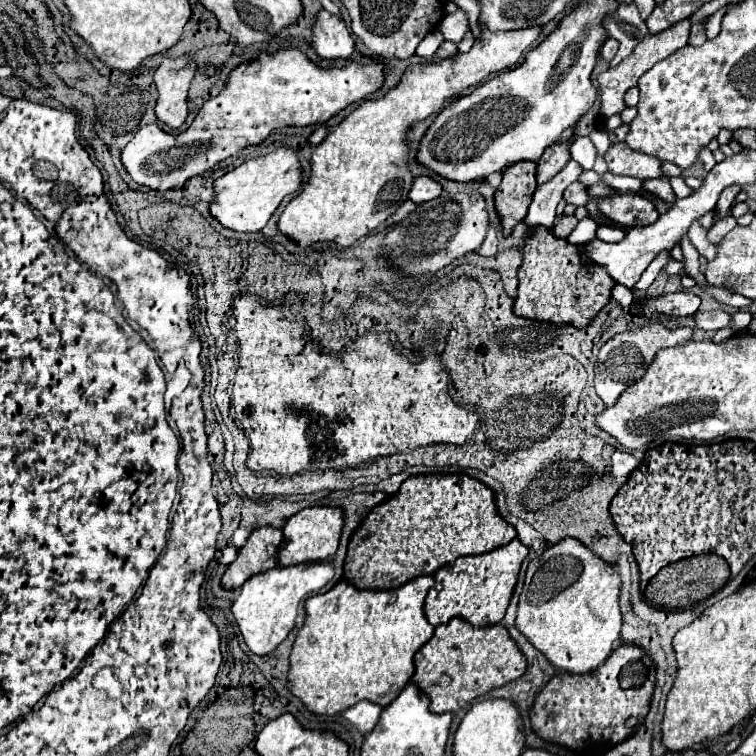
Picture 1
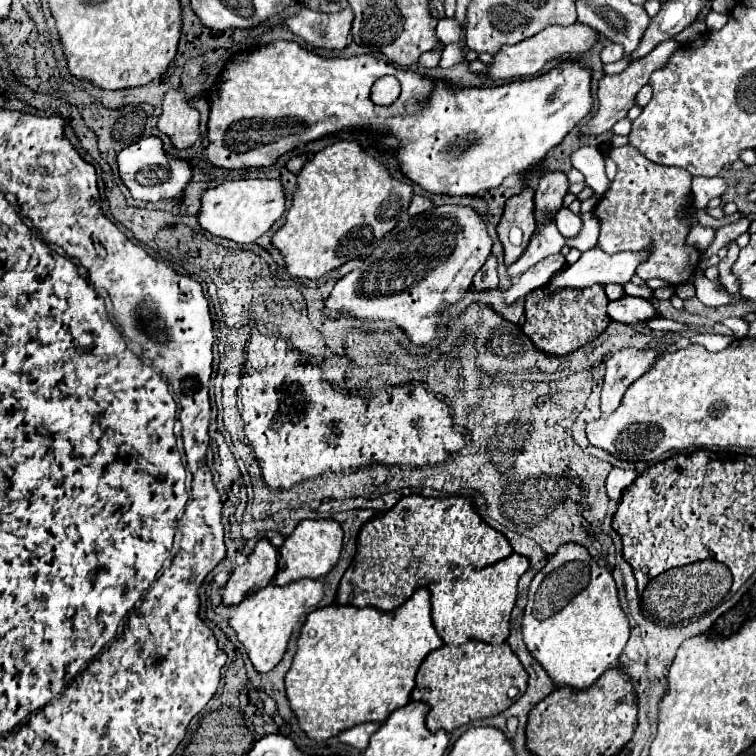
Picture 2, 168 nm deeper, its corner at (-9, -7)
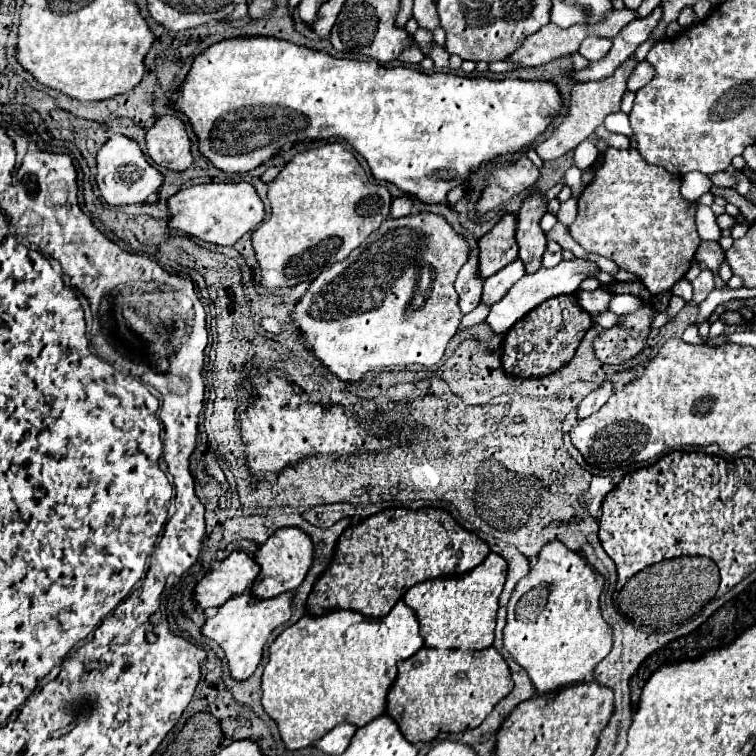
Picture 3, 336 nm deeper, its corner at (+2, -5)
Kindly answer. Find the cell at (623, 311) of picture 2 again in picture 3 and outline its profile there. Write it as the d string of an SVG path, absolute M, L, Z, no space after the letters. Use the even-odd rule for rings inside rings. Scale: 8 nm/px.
M599 288L599 290L593 290L593 292L585 292L585 290L577 290L575 292L575 298L577 298L577 304L589 312L589 314L599 314L599 312L605 312L607 310L607 304L611 300L611 292Z

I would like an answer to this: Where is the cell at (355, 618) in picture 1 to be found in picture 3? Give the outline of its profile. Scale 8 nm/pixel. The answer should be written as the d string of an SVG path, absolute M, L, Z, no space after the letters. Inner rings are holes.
M403 600L379 620L365 618L351 610L335 610L319 618L303 616L299 622L285 628L269 646L269 662L261 682L261 706L277 722L287 750L307 748L343 722L361 728L373 718L385 714L387 692L397 678L397 662L413 656L421 646L423 638L419 638L419 622Z

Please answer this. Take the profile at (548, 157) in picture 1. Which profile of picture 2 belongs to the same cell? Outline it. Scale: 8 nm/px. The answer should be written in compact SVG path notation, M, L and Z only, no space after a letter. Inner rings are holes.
M544 172L540 176L540 184L538 184L536 196L534 196L536 222L540 222L548 214L560 210L566 192L568 192L568 180L566 180L564 172Z

